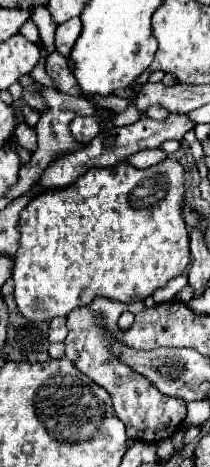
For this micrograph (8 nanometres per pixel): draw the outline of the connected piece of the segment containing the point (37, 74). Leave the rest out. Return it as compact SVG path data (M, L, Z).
M40 43L41 48L41 59L36 64L35 68L29 73L29 75L38 83L42 84L45 87L52 87L56 90L59 90L57 85L51 80L51 78L47 75L45 70L45 58L47 56L47 52L45 52L45 48Z

